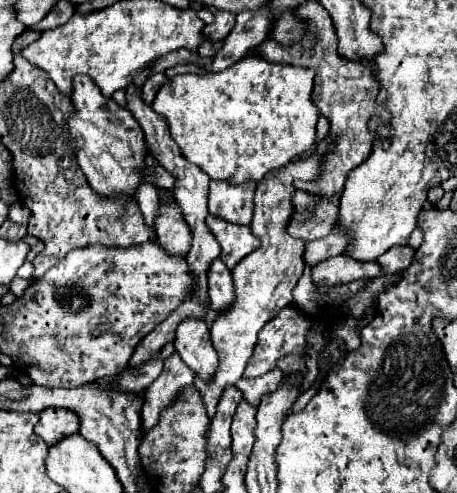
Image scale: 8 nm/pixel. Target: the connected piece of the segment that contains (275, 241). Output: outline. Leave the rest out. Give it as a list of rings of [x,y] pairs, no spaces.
[[[326,134],[326,138],[316,144],[314,152],[308,158],[294,160],[290,162],[290,166],[286,166],[286,170],[278,170],[278,174],[270,174],[266,182],[256,184],[252,232],[262,240],[262,246],[250,252],[246,258],[242,258],[232,270],[234,302],[226,310],[218,312],[214,324],[210,326],[212,342],[220,360],[214,376],[210,378],[210,382],[202,382],[202,378],[194,378],[194,388],[198,388],[200,392],[208,418],[216,414],[216,404],[222,390],[228,384],[236,384],[240,380],[246,368],[246,362],[250,360],[254,346],[258,342],[258,332],[284,306],[292,304],[292,290],[304,272],[304,250],[306,250],[306,240],[292,238],[286,230],[294,214],[294,206],[292,206],[292,196],[296,192],[294,180],[318,180],[322,162],[326,160],[326,154],[334,150],[334,142],[336,142],[334,136]]]

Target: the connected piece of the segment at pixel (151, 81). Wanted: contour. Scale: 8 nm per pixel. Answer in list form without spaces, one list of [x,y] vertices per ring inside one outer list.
[[[152,74],[146,82],[144,82],[144,86],[142,86],[142,98],[144,98],[144,102],[152,102],[154,100],[154,96],[156,96],[156,92],[158,92],[158,88],[162,86],[162,84],[168,84],[170,82],[170,78],[166,76],[166,74]]]

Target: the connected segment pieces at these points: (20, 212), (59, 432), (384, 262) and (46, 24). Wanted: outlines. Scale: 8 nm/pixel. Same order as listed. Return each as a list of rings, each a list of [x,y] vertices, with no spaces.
[[[14,204],[12,208],[10,208],[10,214],[8,214],[8,218],[12,218],[16,224],[22,224],[22,226],[26,226],[28,224],[28,218],[30,218],[30,210],[26,210],[26,206],[22,206],[22,204]]]
[[[62,408],[42,410],[40,422],[36,424],[34,432],[48,446],[54,446],[64,436],[70,436],[70,434],[78,432],[78,418],[74,418],[74,414],[70,414],[70,410],[62,410]]]
[[[408,244],[406,246],[394,246],[378,258],[378,264],[384,268],[384,272],[398,272],[398,270],[404,270],[410,266],[414,252],[416,250],[410,248]]]
[[[58,2],[42,22],[38,22],[36,26],[32,26],[32,30],[40,30],[40,32],[52,30],[56,26],[66,24],[72,14],[74,14],[74,6],[70,6],[70,2]]]

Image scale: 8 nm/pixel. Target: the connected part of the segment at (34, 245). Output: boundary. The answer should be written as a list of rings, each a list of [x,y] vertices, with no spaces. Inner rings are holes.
[[[26,234],[24,236],[24,240],[30,244],[30,252],[28,252],[28,262],[32,262],[42,250],[44,250],[44,244],[42,244],[42,240],[38,240],[36,236],[32,236],[32,234]]]

